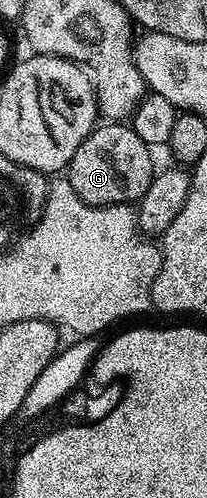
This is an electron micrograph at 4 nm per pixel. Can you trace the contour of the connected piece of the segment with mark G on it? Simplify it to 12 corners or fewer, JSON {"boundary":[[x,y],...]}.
{"boundary":[[120,121],[95,126],[66,178],[87,204],[136,203],[153,150]]}

